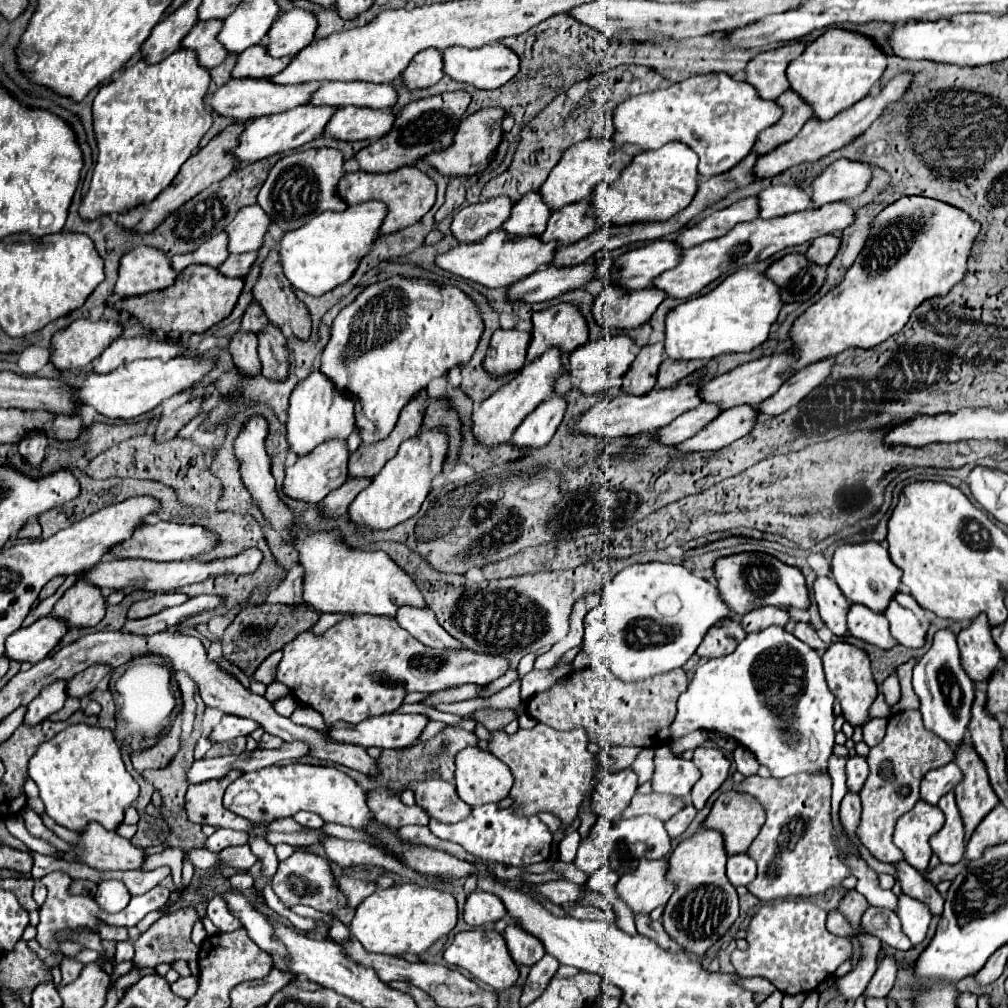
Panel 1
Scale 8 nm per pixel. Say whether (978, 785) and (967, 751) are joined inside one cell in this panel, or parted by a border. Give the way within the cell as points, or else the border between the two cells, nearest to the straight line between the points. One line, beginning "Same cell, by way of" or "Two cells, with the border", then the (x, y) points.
Same cell, by way of (980, 783), (976, 763)

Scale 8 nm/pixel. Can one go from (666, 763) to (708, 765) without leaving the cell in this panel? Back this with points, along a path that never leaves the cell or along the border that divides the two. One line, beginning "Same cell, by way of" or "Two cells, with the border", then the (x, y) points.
Two cells, with the border (689, 800), (694, 784), (696, 784), (696, 782), (698, 782), (698, 780), (701, 778), (700, 770), (698, 770), (698, 767), (691, 760)

